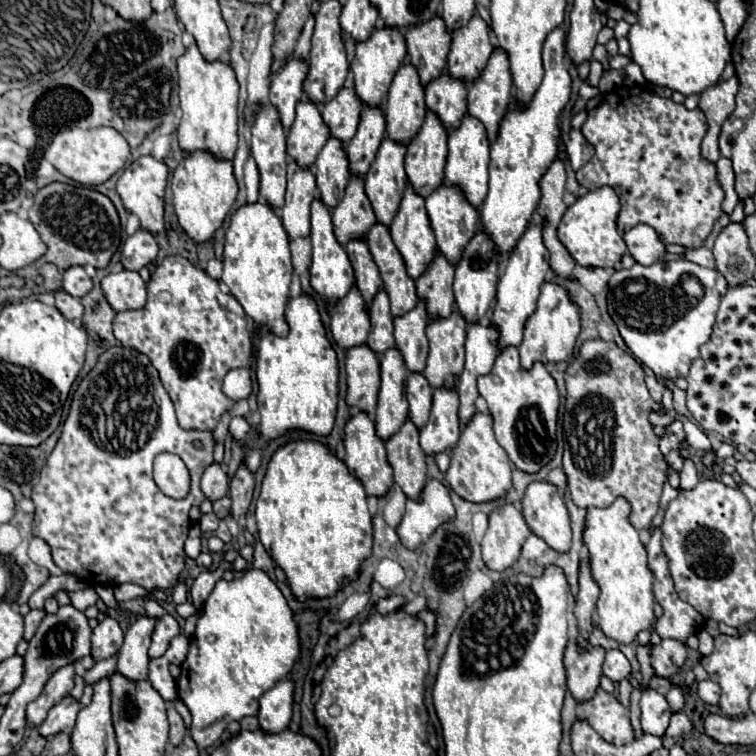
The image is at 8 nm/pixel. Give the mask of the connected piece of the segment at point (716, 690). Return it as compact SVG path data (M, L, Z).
M702 680L698 682L698 696L706 702L706 704L718 704L720 700L720 686L712 680Z

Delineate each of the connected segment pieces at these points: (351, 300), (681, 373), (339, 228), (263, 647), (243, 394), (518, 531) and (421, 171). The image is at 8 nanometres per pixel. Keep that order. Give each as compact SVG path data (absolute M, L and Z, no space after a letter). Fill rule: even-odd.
M356 286L350 288L350 292L338 300L330 330L334 340L346 350L358 344L364 344L370 332L370 318L366 310L366 302Z
M688 260L656 262L652 266L634 264L632 268L626 268L626 270L624 268L614 270L614 274L610 276L610 282L608 282L608 314L612 316L614 324L618 326L620 336L626 342L626 346L630 348L630 352L634 354L634 358L640 360L646 368L650 368L658 378L676 382L678 378L688 376L692 362L700 356L700 346L710 340L716 310L718 310L718 304L720 304L720 296L724 296L726 290L728 290L728 284L718 270L710 270L710 268L698 266L698 264L688 262ZM684 274L692 274L692 276L700 278L700 284L704 288L704 296L700 300L688 298L684 294L684 290L680 288L678 282Z
M354 174L346 186L344 198L332 210L334 234L340 240L340 244L346 244L352 238L364 238L364 234L374 222L376 216L364 192L364 180Z
M252 568L234 580L218 580L202 610L178 680L178 696L192 714L190 736L198 748L212 746L200 744L200 730L220 720L256 716L260 696L292 670L300 654L294 612L280 588L262 570Z
M236 368L226 374L224 384L222 384L224 394L230 400L242 400L252 394L252 380L250 380L250 370L248 368Z
M504 504L490 514L490 526L482 540L482 558L490 570L512 566L528 536L528 524L514 504Z
M426 112L426 120L418 134L410 140L406 152L406 174L408 182L428 196L444 180L444 166L448 158L448 128L442 124L438 114Z

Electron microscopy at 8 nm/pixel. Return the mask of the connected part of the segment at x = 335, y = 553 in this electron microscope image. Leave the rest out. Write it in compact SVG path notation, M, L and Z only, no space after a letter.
M290 440L272 454L256 502L256 520L260 542L270 552L272 560L284 570L298 600L310 596L334 596L342 584L358 576L360 562L368 558L372 550L372 516L368 512L362 482L350 474L346 464L334 452L316 440Z

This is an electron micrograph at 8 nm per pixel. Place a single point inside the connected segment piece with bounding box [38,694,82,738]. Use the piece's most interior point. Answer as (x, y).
(61, 717)

